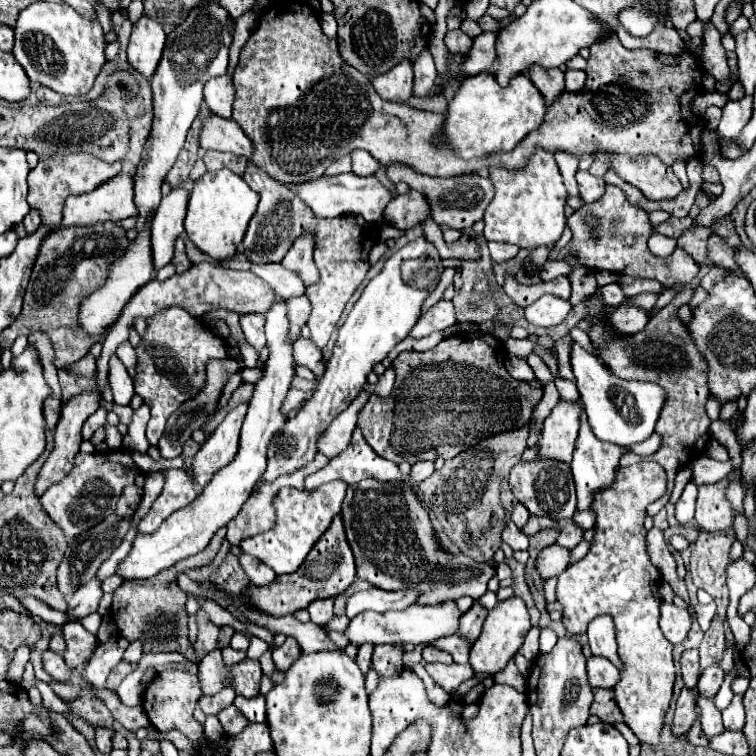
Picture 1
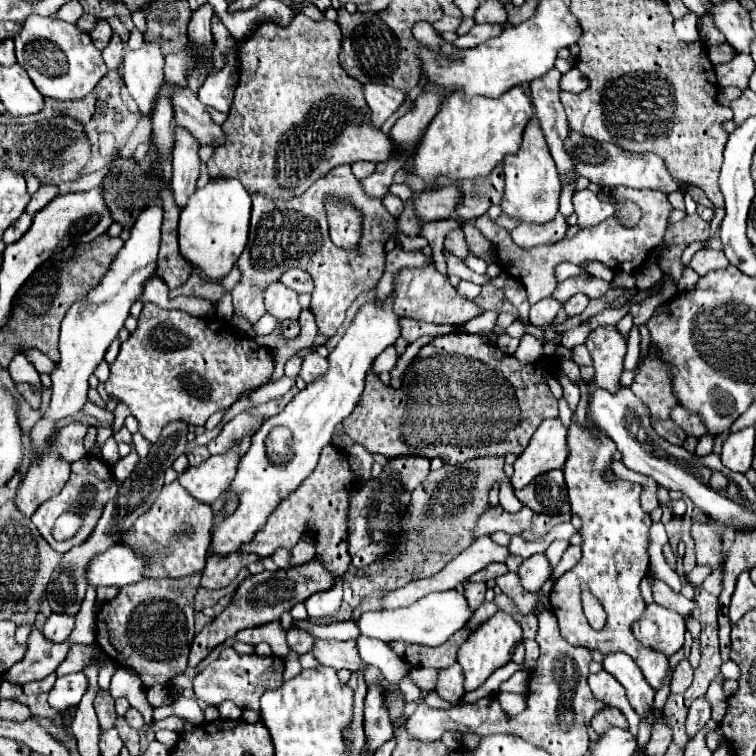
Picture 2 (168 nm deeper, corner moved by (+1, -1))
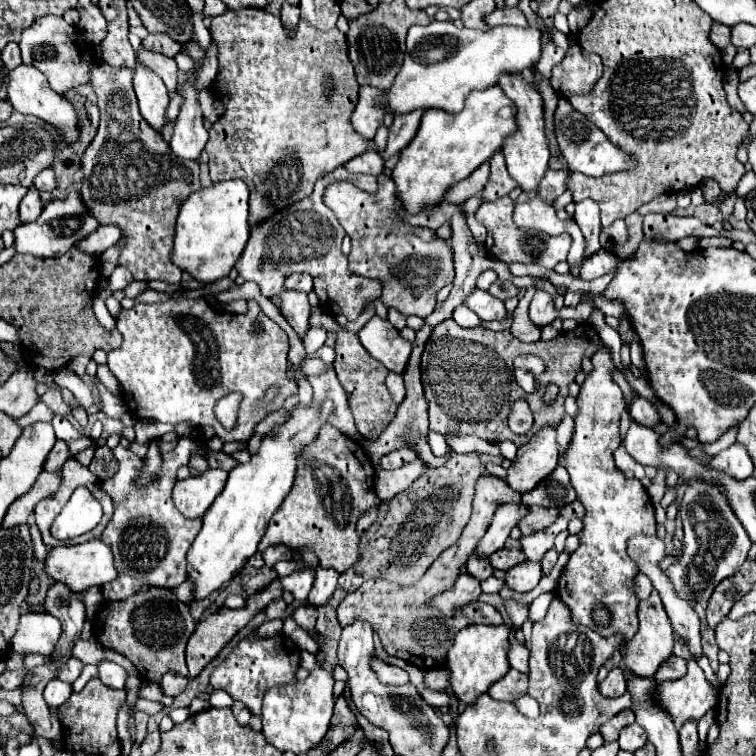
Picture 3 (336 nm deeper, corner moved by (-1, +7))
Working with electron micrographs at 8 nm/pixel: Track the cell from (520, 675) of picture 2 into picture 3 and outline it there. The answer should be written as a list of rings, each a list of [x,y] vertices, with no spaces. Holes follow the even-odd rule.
[[[511,669],[487,693],[493,695],[493,699],[497,699],[497,701],[515,703],[519,697],[523,697],[527,693],[527,675],[521,675],[519,671]]]

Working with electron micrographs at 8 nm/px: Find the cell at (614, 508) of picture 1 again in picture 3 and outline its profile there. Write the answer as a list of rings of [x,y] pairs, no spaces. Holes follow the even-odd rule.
[[[607,347],[597,351],[591,361],[593,371],[587,375],[585,383],[581,385],[581,395],[577,397],[579,415],[575,419],[575,435],[567,455],[559,459],[559,463],[569,471],[577,499],[587,509],[587,515],[583,519],[585,527],[579,533],[581,545],[569,557],[559,577],[557,595],[571,609],[577,623],[597,631],[603,637],[621,631],[625,641],[629,641],[635,635],[635,611],[639,605],[631,585],[639,569],[627,555],[627,541],[637,533],[655,535],[655,511],[641,481],[627,479],[613,461],[613,453],[621,443],[619,415],[627,407],[621,389],[611,379],[611,371],[615,369],[611,351]],[[597,603],[609,611],[609,625],[605,627],[597,625],[593,619],[593,609]]]

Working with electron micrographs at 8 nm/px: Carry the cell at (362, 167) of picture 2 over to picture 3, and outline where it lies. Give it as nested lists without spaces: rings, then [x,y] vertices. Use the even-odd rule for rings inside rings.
[[[367,149],[363,155],[357,155],[349,163],[345,163],[345,169],[349,173],[381,175],[383,173],[383,157],[379,153],[375,153],[375,149]]]

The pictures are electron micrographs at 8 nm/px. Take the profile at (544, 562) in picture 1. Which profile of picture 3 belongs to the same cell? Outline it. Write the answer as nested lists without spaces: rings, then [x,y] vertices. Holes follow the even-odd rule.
[[[527,561],[527,563],[521,563],[519,567],[513,567],[507,571],[505,585],[511,591],[527,593],[527,591],[537,587],[539,579],[541,579],[541,565],[535,561]]]

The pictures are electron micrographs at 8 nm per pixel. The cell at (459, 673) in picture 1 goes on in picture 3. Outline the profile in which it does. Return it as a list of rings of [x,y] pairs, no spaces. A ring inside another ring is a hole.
[[[379,659],[371,661],[371,667],[373,667],[373,671],[375,671],[375,675],[379,677],[381,683],[387,683],[387,685],[403,685],[403,683],[409,681],[409,675],[403,669],[395,667],[395,665],[385,665]]]

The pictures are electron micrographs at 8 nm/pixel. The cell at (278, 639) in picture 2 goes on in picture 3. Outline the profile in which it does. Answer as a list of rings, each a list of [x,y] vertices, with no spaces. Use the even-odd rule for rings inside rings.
[[[283,599],[271,601],[271,603],[267,605],[267,617],[269,617],[269,619],[281,619],[281,615],[283,615],[285,607],[287,607],[287,603],[285,603]]]

